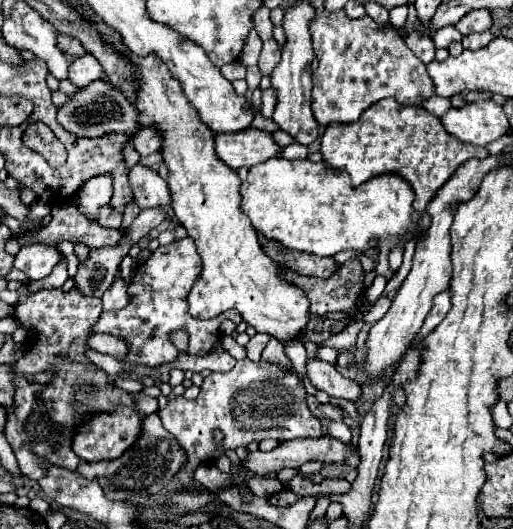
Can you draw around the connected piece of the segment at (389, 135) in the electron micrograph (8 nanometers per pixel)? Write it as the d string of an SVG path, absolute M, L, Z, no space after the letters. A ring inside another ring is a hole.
M379 100L379 104L367 108L355 124L331 124L321 138L321 154L329 166L345 170L355 188L381 174L397 174L407 180L415 192L413 208L421 214L417 238L421 238L431 224L427 204L435 198L437 190L469 158L489 156L487 148L465 144L451 138L449 132L443 132L443 124L439 124L435 114L421 106L403 106L397 100Z

